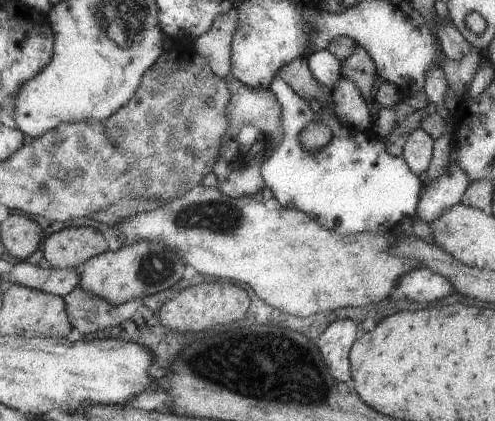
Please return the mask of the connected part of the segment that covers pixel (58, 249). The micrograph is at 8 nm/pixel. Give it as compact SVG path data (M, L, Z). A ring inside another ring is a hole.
M90 226L66 227L42 239L43 258L50 268L77 269L87 259L107 250L106 239Z

